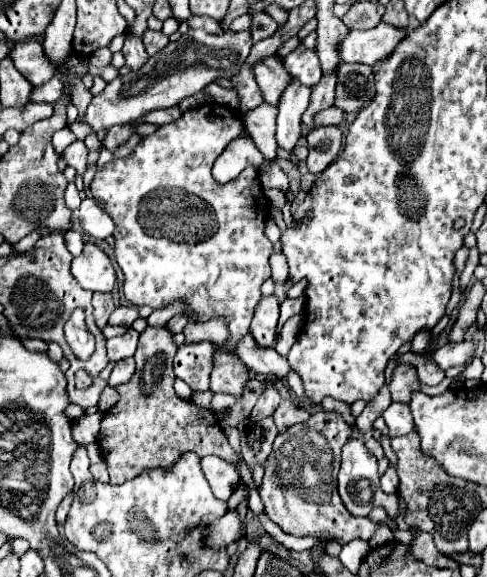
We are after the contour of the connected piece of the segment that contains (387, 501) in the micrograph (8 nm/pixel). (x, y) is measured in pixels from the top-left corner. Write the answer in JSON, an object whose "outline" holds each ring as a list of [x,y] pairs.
{"outline":[[[351,439],[343,447],[343,459],[339,469],[339,495],[355,517],[367,517],[373,507],[383,507],[391,517],[397,515],[397,495],[387,495],[379,485],[379,473],[377,473],[377,459],[367,451],[367,447],[359,439]]]}

